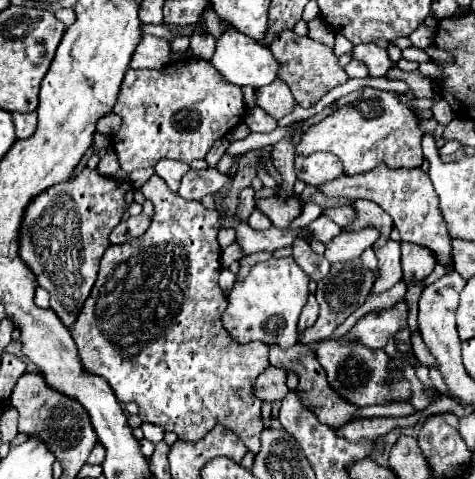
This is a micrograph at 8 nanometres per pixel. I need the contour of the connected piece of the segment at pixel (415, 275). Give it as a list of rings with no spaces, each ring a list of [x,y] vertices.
[[[402,242],[402,280],[406,284],[424,280],[434,266],[436,258],[432,258],[430,250],[424,250],[424,246],[416,246],[410,242]]]

